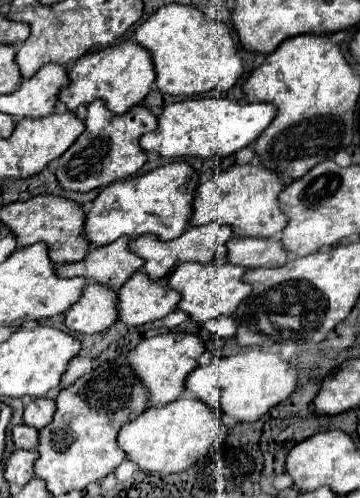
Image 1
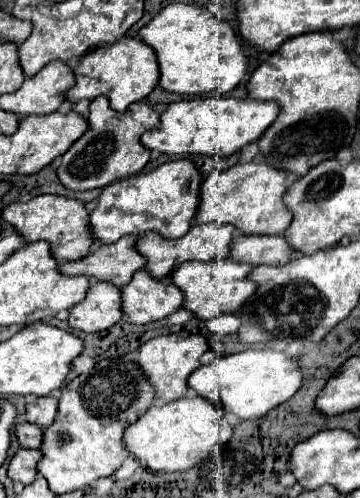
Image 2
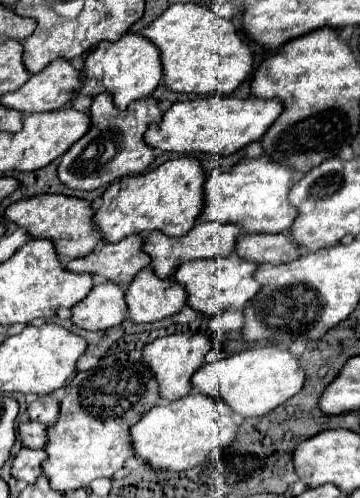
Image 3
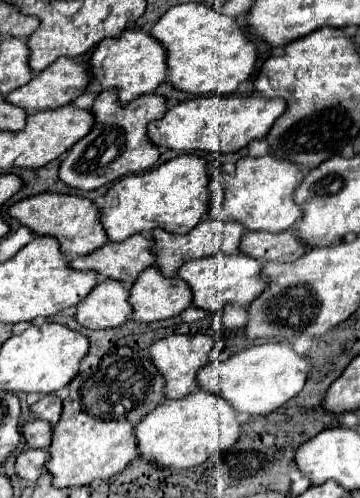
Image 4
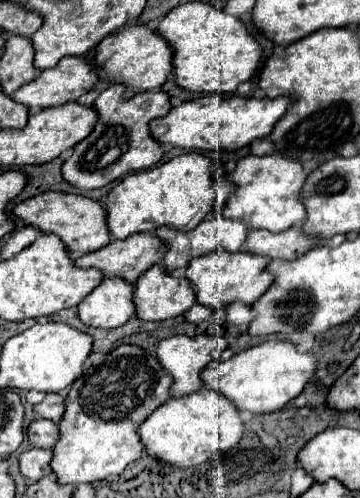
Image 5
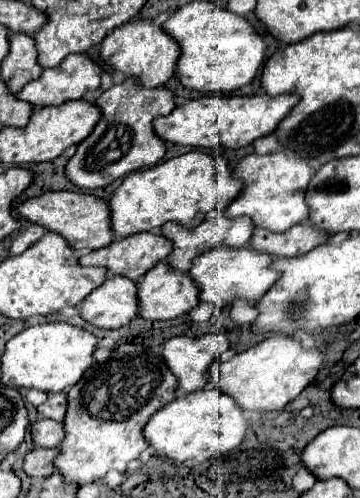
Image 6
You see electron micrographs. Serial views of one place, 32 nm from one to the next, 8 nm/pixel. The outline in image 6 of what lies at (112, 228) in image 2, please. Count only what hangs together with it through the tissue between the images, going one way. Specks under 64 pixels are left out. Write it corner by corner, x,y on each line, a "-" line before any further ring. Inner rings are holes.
186,152
182,156
170,158
166,162
160,162
156,166
150,166
146,170
136,170
124,178
124,182
114,190
110,196
110,210
112,210
112,228
116,236
130,236
146,230
160,230
166,222
174,220
188,228
200,224
208,216
218,216
236,196
242,192
244,182
234,176
234,170
228,166
226,160
206,154
206,152

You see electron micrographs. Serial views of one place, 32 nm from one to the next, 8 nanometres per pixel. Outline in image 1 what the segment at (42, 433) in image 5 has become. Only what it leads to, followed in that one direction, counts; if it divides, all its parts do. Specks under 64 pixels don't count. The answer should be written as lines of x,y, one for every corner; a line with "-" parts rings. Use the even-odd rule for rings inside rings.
18,424
12,430
12,438
14,438
16,448
34,450
38,446
38,428
32,428
28,424

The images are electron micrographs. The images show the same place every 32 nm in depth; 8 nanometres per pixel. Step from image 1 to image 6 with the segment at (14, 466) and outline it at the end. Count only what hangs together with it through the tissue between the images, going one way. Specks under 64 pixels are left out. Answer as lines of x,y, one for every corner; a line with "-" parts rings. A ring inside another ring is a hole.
36,448
32,450
30,454
26,454
24,458
24,470
32,476
32,480
40,482
40,480
46,480
46,476
52,476
56,470
54,466
54,458
60,454
60,450
56,448

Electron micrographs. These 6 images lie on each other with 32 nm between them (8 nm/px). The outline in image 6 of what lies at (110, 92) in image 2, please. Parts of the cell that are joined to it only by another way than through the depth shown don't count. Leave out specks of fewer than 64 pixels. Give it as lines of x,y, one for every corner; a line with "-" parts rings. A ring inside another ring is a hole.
146,18
146,20
126,22
124,26
108,34
102,42
100,60
106,66
112,66
114,70
120,70
128,76
138,78
144,86
156,88
156,86
162,86
168,78
172,78
172,74
176,72
180,54
182,54
180,44
170,34
166,34
162,26
154,24
152,18

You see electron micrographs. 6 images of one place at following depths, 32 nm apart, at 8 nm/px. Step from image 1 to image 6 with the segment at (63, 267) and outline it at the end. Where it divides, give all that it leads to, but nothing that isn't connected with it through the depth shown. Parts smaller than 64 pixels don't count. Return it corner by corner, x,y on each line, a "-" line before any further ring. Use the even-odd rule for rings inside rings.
138,232
128,238
116,238
110,246
80,256
78,262
82,266
104,266
104,268
108,268
110,274
122,274
122,276
128,276
130,280
138,282
156,262
166,260
166,256
170,252
172,252
172,240
164,238
162,234
154,234
154,232

